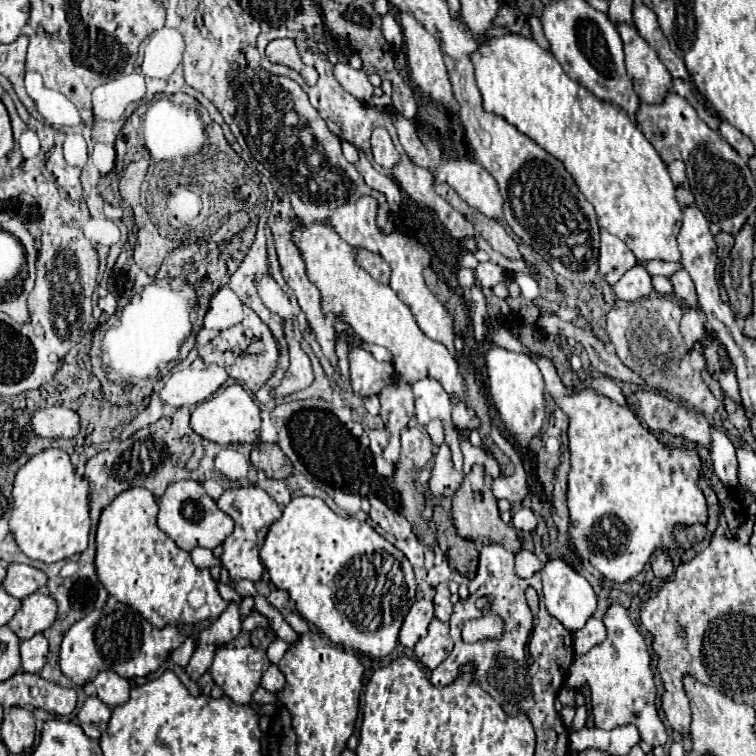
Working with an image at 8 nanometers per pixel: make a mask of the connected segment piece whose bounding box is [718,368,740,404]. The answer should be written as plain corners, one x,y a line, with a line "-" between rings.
728,368
724,372
718,374
718,380
720,380
720,386
724,390
726,396
730,396
734,402
740,404
740,392
738,392
738,380
736,380
736,374

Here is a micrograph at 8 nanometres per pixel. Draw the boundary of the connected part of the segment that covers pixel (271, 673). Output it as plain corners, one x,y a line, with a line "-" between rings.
271,664
262,675
260,686
268,692
280,692
286,686
286,678
282,676
277,665

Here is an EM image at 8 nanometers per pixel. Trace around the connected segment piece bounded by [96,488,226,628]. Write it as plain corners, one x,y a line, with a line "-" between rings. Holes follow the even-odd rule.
130,488
122,492
100,516
96,534
96,570
98,578
110,596
132,606
156,628
166,624
198,624
204,620
216,620
226,608
226,600
218,594
216,580
210,570
194,566
188,552
180,550
170,536
166,536
158,524
158,504
150,490
-
206,584
206,604
198,610
190,608
188,594
192,588

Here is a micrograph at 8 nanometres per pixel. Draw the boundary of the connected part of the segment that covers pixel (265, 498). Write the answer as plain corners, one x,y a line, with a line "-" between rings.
248,486
248,488
234,488
234,490
226,490
218,500
216,500
218,508
224,510
226,514
232,516
236,528
234,532
224,540
224,554
222,554
222,566
228,570
230,578
234,582
238,580
252,580
258,582
264,574
264,566
259,558
258,549
262,547
268,533
270,524
282,516
282,510
278,508
276,500
272,496
268,496
262,488
258,486

